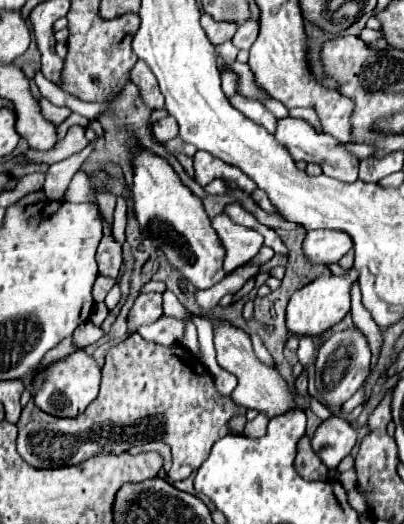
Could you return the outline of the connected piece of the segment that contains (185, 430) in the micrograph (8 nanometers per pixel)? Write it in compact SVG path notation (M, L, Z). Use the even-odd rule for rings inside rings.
M130 336L120 342L116 348L110 348L106 356L106 364L102 368L102 386L100 396L76 418L54 418L46 412L40 412L32 400L22 410L18 422L18 454L34 468L60 468L80 464L100 452L104 454L122 454L134 444L144 444L152 440L162 440L170 444L174 468L170 468L170 480L186 480L192 472L200 468L200 464L208 458L208 452L216 440L230 434L232 416L246 414L244 406L234 404L230 398L218 394L214 388L214 380L204 364L196 360L192 352L182 346L160 346L156 342L148 342L142 336Z

